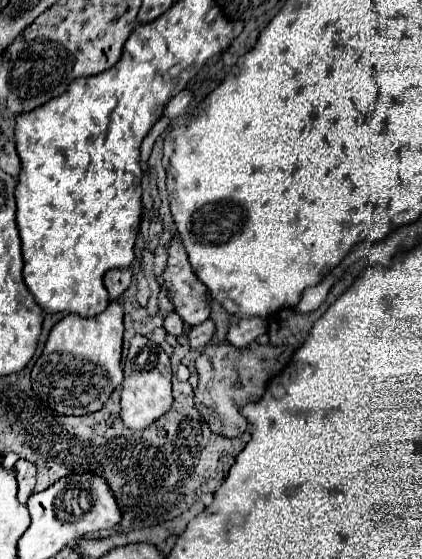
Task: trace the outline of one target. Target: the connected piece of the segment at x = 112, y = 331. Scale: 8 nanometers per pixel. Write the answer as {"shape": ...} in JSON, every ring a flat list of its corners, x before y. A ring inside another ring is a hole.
{"shape":[[112,301,106,311,96,317,66,315,58,321,44,345,40,359,32,369,32,389,56,413,86,415,102,409,110,393,122,383,122,307]]}

